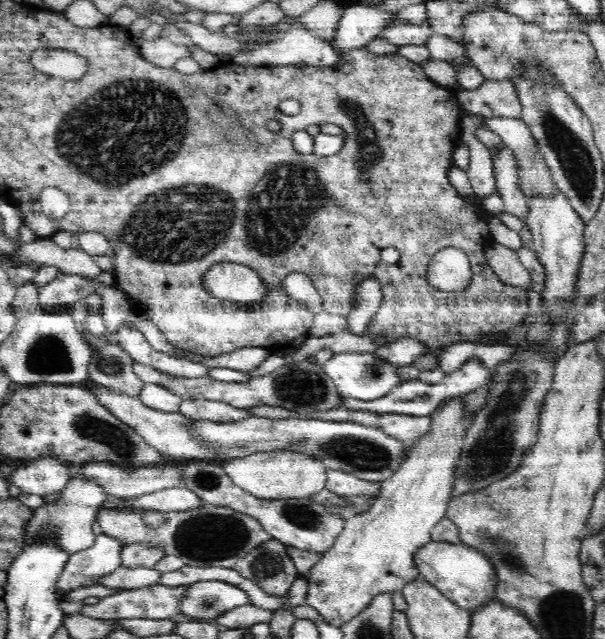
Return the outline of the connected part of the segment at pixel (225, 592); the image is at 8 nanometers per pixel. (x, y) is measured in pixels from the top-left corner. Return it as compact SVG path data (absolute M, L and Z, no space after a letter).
M199 581L187 590L179 613L191 620L211 623L219 613L250 604L243 589L223 581Z

